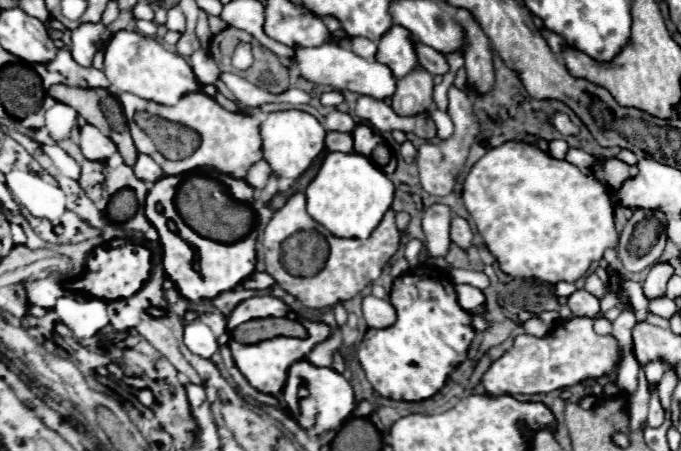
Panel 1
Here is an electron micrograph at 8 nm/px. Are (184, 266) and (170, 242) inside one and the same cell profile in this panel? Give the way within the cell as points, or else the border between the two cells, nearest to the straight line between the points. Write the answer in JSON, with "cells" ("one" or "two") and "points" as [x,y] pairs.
{"cells":"one","points":[[171,257]]}

